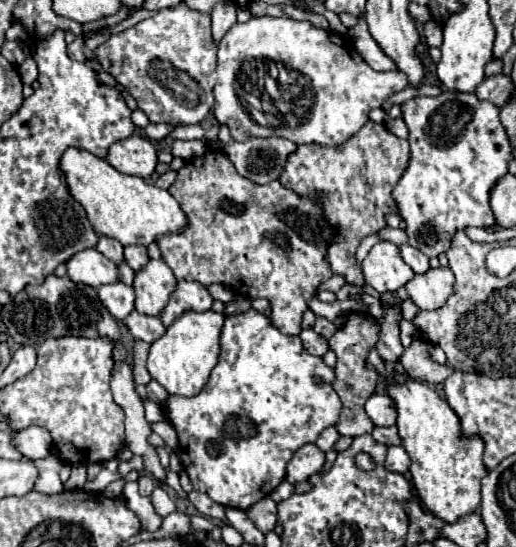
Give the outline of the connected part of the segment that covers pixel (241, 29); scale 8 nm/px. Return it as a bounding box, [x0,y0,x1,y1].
[213,17,409,145]

